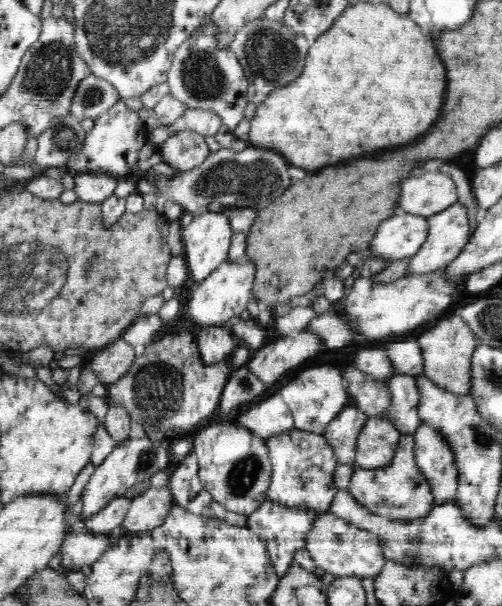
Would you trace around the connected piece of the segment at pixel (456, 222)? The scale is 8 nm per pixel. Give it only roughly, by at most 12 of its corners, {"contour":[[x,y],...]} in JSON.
{"contour":[[459,201],[426,219],[409,275],[445,268],[471,234]]}

